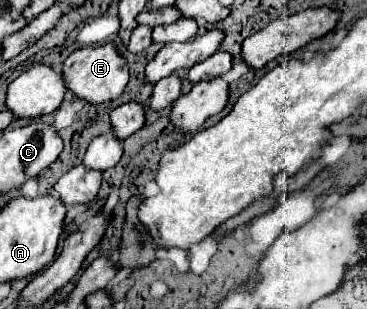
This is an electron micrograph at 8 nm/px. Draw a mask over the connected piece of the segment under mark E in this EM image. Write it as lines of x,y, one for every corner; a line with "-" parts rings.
113,45
83,47
83,49
73,51
65,59
65,63
61,67
61,75
63,75
67,91
75,99
81,99
89,105
101,105
101,103
117,99
123,93
123,89
129,81
129,67
127,67
127,61
115,51

